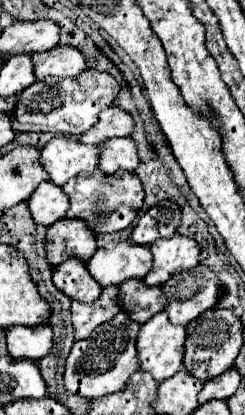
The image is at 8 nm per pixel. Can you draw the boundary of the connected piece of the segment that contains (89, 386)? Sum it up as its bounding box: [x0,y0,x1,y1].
[64,311,140,399]

